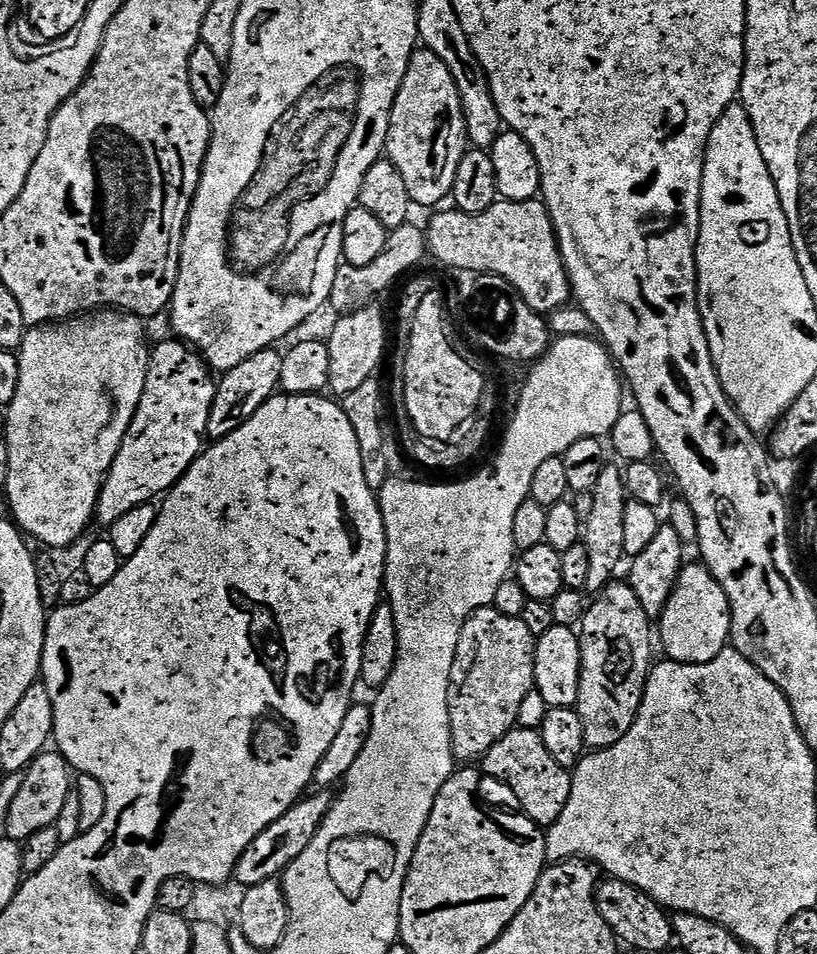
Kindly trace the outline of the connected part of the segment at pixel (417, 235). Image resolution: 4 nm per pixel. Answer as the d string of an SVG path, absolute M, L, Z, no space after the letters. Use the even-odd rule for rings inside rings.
M407 222L391 229L386 250L382 250L382 254L374 262L370 262L370 266L350 266L341 263L338 274L334 278L330 308L333 308L336 314L343 314L369 307L375 301L372 300L375 296L382 295L399 276L407 277L413 271L411 268L415 264L423 262L424 256L426 260L426 232L421 225L419 228L414 222Z

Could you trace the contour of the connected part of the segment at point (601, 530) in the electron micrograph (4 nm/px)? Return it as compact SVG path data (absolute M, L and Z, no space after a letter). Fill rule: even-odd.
M612 462L605 463L604 469L598 475L598 482L592 488L594 510L588 520L583 521L582 549L588 555L588 573L584 580L588 583L589 593L602 591L607 584L613 583L620 563L626 560L624 554L624 534L622 522L626 519L626 506L629 502L628 487L624 485L624 472L616 469Z

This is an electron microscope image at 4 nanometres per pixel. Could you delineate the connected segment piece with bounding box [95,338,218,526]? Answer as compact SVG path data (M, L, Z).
M179 338L171 339L151 349L148 377L136 417L108 471L96 506L95 519L101 520L104 526L118 522L122 514L130 514L134 506L151 504L171 492L206 447L204 435L208 424L213 423L212 407L218 380L195 347Z

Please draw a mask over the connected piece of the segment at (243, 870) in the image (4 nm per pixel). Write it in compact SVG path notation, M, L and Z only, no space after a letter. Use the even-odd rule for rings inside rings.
M316 790L305 795L289 812L282 814L282 818L278 818L264 830L246 850L246 854L236 864L235 883L251 886L258 882L277 879L298 859L302 850L306 850L306 846L310 846L310 842L314 842L333 803L333 793L328 790Z

